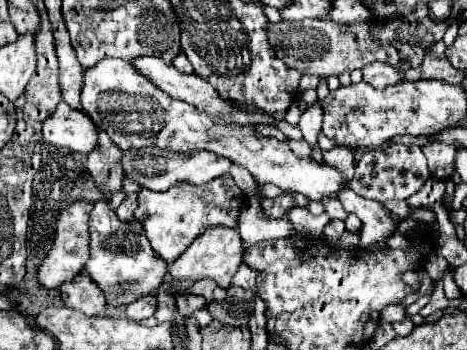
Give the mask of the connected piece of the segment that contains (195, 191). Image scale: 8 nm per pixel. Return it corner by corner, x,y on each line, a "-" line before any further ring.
225,176
223,184
219,180
207,182
203,186
173,186
167,192
151,192
141,190
137,198
137,210
135,218
141,222
153,250
165,258
165,264
171,266
179,254
185,252
185,248
209,226
229,226
237,228
239,214
241,214
241,190
233,190
231,176

